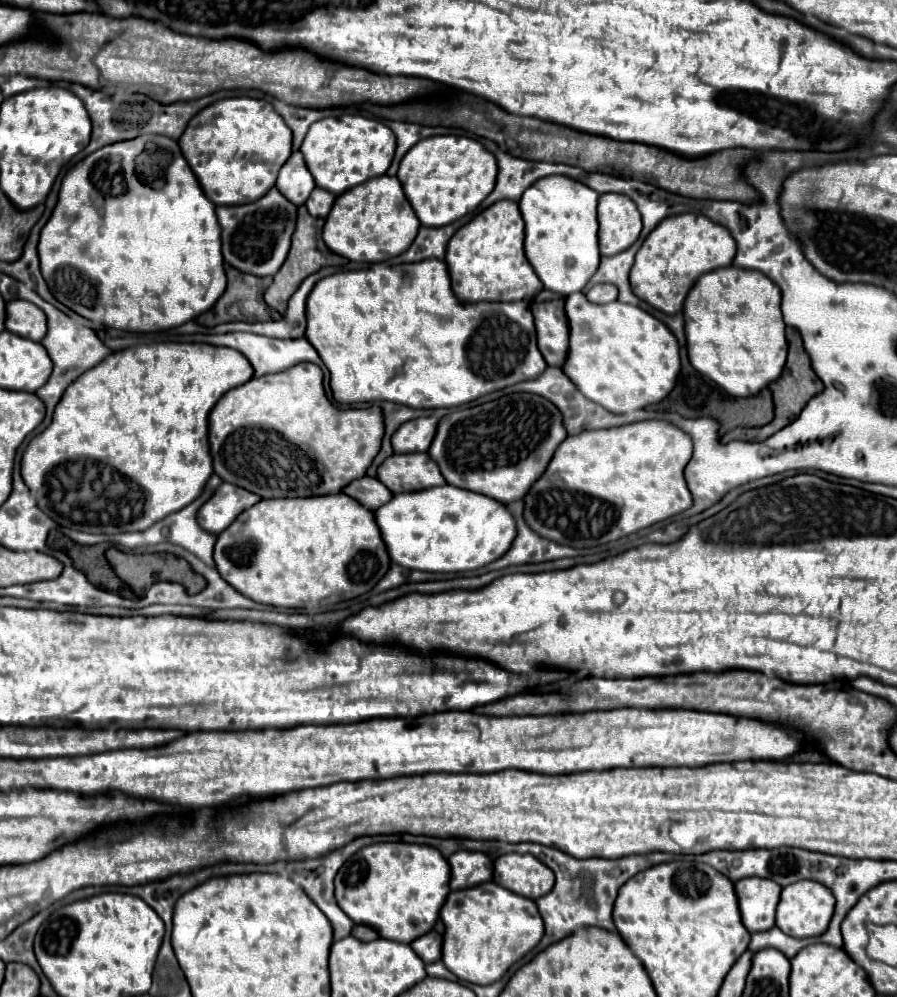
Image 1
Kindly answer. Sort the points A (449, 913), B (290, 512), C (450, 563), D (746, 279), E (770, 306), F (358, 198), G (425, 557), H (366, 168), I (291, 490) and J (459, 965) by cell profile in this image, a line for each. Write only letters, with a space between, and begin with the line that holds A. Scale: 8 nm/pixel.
A J
B
C G
D E
F
H
I

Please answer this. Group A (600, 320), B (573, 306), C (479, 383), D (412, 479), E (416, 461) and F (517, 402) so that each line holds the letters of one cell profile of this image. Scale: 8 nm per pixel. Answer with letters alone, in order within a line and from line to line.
A B
C
D E
F

